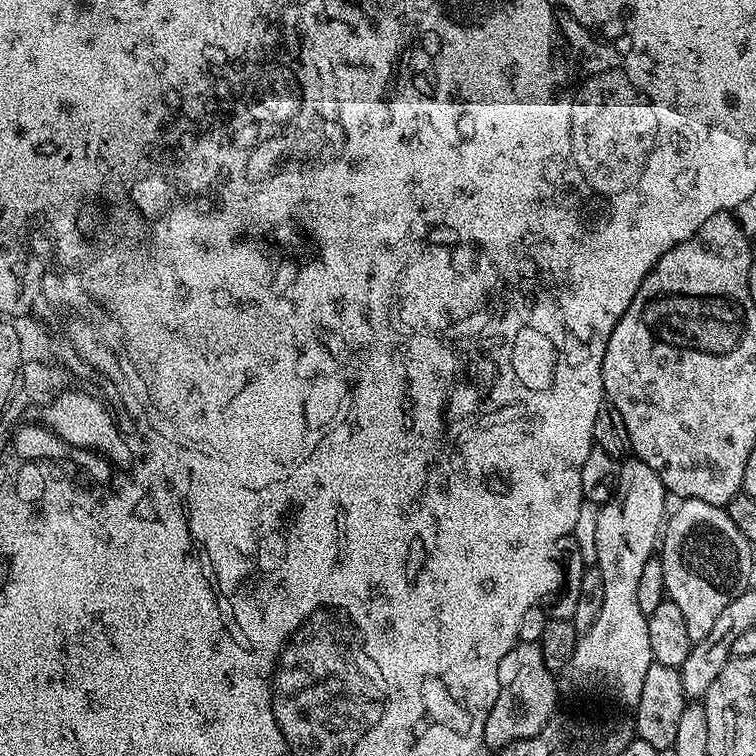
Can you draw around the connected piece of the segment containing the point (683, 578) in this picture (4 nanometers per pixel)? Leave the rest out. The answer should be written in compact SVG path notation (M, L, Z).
M681 499L676 509L671 509L662 529L662 539L658 544L658 555L662 562L662 575L666 578L664 591L667 599L682 610L682 618L686 621L686 634L690 634L693 642L706 638L714 622L734 598L749 587L748 579L752 576L752 548L753 545L746 538L734 522L730 522L727 511L719 504L702 502L701 500Z

